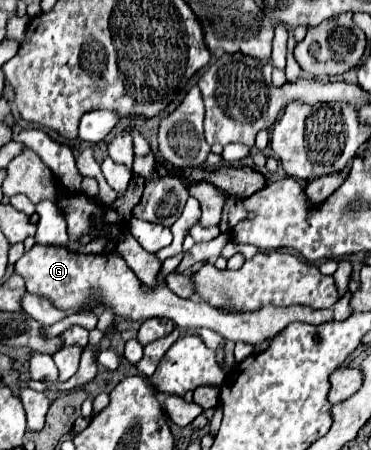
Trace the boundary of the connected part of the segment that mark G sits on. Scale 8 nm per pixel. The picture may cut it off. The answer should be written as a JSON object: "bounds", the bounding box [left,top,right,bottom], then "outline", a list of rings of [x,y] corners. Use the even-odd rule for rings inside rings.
{"bounds":[16,245,352,345],"outline":[[[34,245],[28,253],[24,253],[22,259],[16,263],[16,273],[22,275],[26,281],[28,293],[52,297],[54,305],[58,309],[70,309],[80,311],[92,303],[100,303],[106,309],[112,309],[116,315],[138,319],[150,319],[150,317],[166,317],[174,321],[180,329],[196,329],[196,327],[208,327],[216,333],[220,333],[226,341],[244,341],[250,345],[258,345],[266,341],[268,337],[274,339],[282,329],[286,329],[290,323],[310,323],[320,325],[328,321],[344,321],[352,315],[350,309],[350,291],[344,299],[336,301],[330,309],[310,309],[310,307],[294,307],[294,309],[282,309],[276,305],[264,305],[258,311],[224,311],[218,307],[208,305],[202,299],[178,299],[170,289],[162,289],[162,277],[158,277],[158,289],[146,287],[138,277],[134,277],[134,271],[114,253],[110,255],[86,255],[86,253],[74,253],[68,247],[56,247],[56,245]]]}

